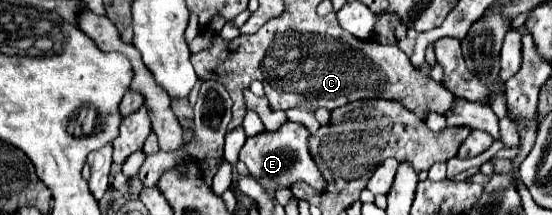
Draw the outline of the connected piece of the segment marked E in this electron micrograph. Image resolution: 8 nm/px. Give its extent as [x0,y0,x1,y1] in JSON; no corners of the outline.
[240,121,324,195]

